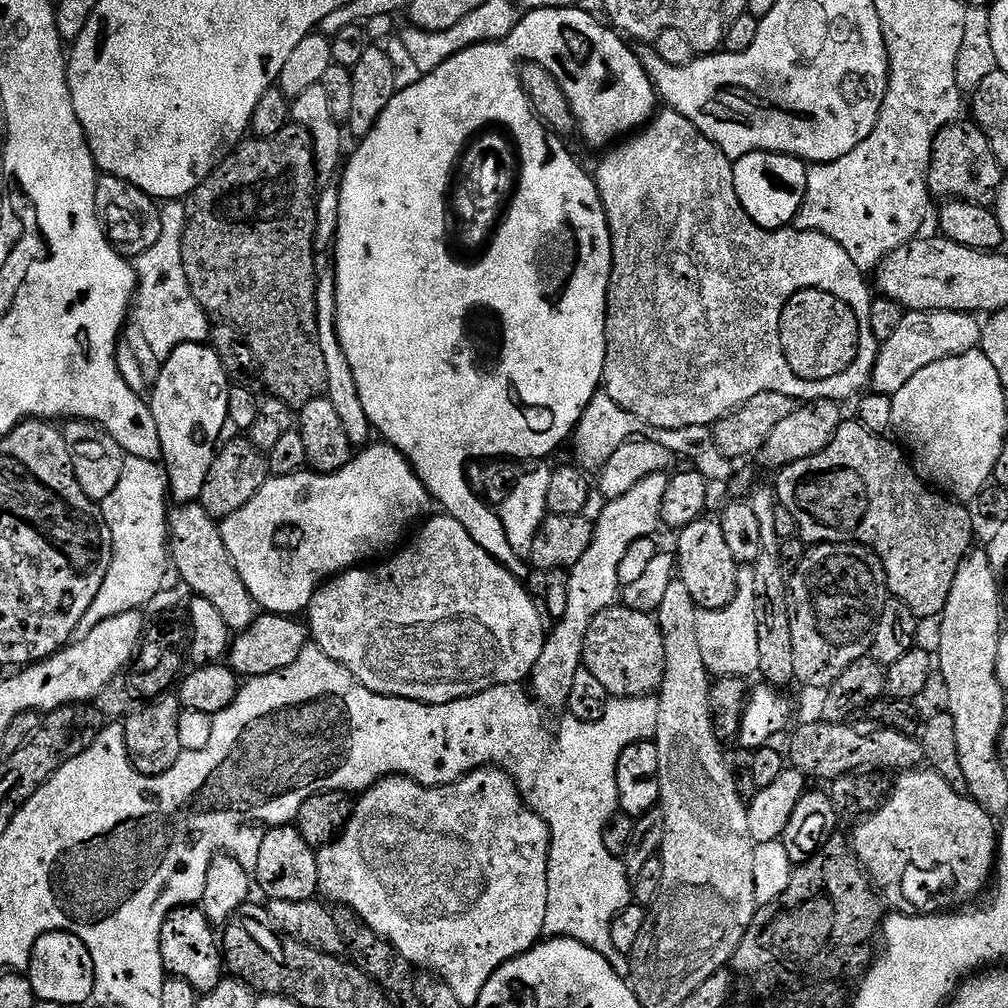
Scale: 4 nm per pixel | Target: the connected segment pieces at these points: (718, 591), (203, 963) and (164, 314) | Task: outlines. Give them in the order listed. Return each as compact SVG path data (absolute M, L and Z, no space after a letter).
M701 518L690 522L690 526L679 529L674 547L678 579L690 590L690 598L697 609L718 611L728 607L735 600L738 590L738 574L741 565L737 564L734 554L730 554L722 526L715 519Z
M185 906L175 908L169 914L160 935L165 973L169 977L177 976L190 982L190 986L194 986L194 990L201 994L214 990L214 986L218 986L218 982L226 976L222 948L218 943L217 933L215 936L212 932L215 932L214 926L206 918L203 907Z
M168 202L161 207L162 234L158 234L158 242L150 246L140 256L135 257L136 295L130 316L143 331L147 345L154 350L162 362L178 346L183 343L200 343L204 334L204 316L200 316L200 308L192 304L192 296L188 296L188 287L184 283L184 274L180 269L178 242L182 242L186 218L185 205L180 202Z

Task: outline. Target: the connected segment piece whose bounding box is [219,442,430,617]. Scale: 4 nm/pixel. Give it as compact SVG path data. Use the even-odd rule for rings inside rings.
M387 442L376 443L361 447L351 462L337 472L305 470L293 476L272 476L242 510L219 521L233 565L249 594L265 613L291 617L303 613L319 585L349 568L363 565L367 561L364 559L375 552L387 553L395 549L405 539L404 527L415 525L429 515L428 491L407 458Z

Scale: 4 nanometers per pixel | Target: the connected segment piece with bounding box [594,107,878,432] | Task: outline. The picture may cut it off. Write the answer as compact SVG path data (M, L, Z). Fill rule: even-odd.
M670 107L657 111L656 115L639 129L638 134L617 143L611 150L605 151L603 156L604 161L597 166L596 172L594 168L594 179L610 226L612 273L610 274L608 305L606 306L606 362L604 363L602 388L603 391L610 394L610 398L614 398L614 402L618 402L618 406L622 406L622 410L630 410L630 414L642 418L642 422L646 422L650 426L677 432L679 428L686 426L717 424L722 418L726 418L731 412L735 412L737 408L750 402L750 398L758 398L758 394L767 392L786 394L797 402L813 402L820 399L842 402L842 390L838 384L822 386L822 384L806 384L800 380L796 382L796 378L790 374L788 366L784 364L784 358L780 352L778 336L782 334L782 318L784 318L786 308L790 306L790 302L796 296L806 294L818 286L834 292L838 298L848 302L858 316L858 324L856 324L856 392L854 390L844 392L844 402L851 401L853 397L863 393L869 387L878 351L874 330L870 330L870 306L874 296L870 291L869 281L868 284L864 281L867 280L865 273L860 272L858 266L854 266L850 254L846 254L846 250L842 250L842 246L838 246L838 242L834 242L829 236L824 236L820 232L805 232L795 226L770 229L754 223L750 214L746 214L746 210L742 210L742 202L738 202L738 190L734 190L733 161L729 160L726 154L722 154L722 150L717 144L705 138L694 126L694 122L690 122Z

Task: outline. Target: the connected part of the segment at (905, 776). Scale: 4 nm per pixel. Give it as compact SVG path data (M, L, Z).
M909 770L895 777L887 800L873 813L857 823L850 836L850 847L864 866L873 885L880 885L882 862L888 856L896 865L888 872L892 884L900 883L904 896L916 910L956 910L968 906L984 887L989 887L998 859L998 824L991 812L982 810L971 796L955 792L937 772Z

